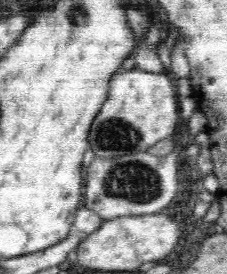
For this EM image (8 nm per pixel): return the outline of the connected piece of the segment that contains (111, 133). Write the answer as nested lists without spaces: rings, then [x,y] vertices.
[[[136,67],[117,73],[110,85],[110,96],[90,130],[89,143],[95,156],[129,156],[174,134],[181,118],[176,79],[170,72],[154,73]]]

